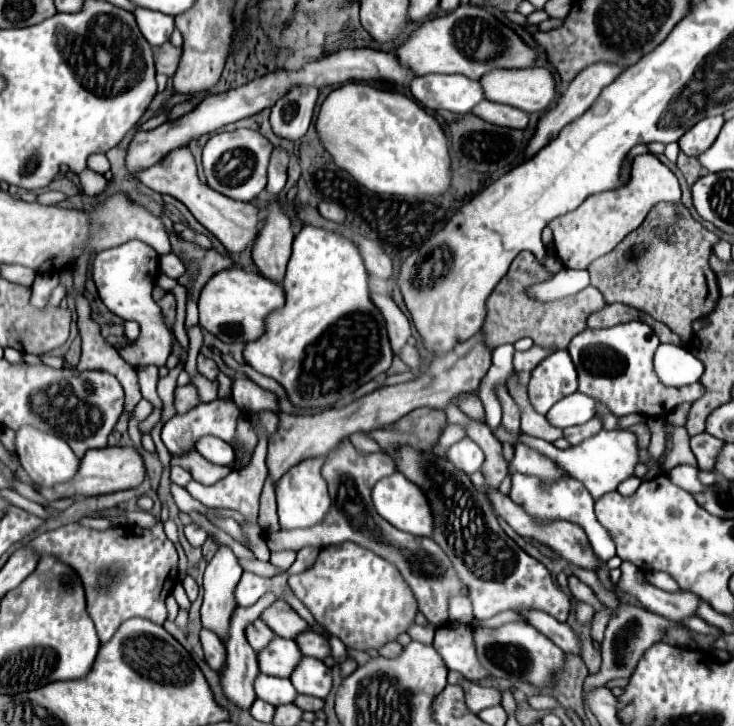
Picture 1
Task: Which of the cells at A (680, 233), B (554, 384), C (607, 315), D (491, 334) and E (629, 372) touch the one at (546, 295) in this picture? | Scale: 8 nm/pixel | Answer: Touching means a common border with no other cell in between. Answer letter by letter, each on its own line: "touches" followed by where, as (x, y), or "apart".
A: touches (589, 278)
B: apart
C: apart
D: touches (550, 301)
E: apart

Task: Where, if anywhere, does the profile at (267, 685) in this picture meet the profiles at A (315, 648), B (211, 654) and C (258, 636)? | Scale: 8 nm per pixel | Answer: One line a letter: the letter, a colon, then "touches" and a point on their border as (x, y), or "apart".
A: apart
B: apart
C: apart

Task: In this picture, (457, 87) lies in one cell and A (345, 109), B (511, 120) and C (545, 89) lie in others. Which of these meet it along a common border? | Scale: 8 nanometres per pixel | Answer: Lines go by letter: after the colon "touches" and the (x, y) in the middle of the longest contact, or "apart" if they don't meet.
A: touches (418, 102)
B: touches (477, 105)
C: touches (482, 89)

